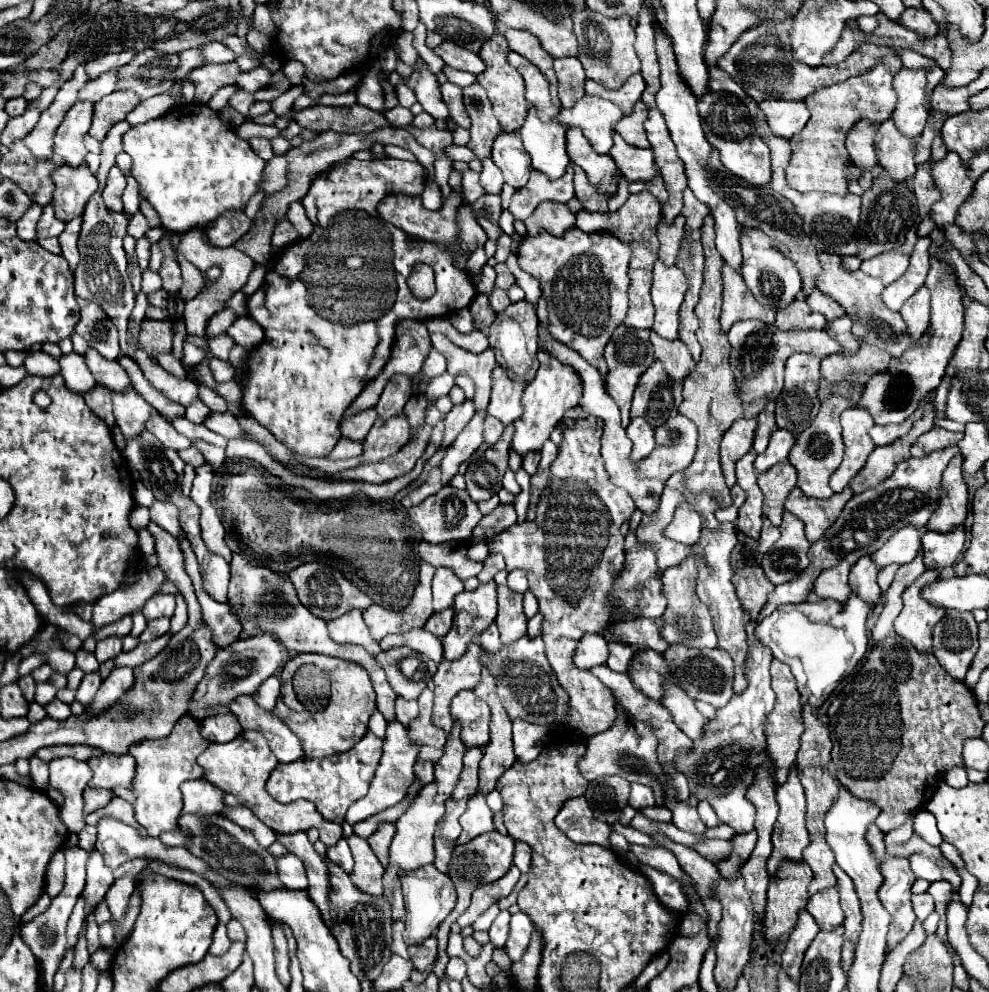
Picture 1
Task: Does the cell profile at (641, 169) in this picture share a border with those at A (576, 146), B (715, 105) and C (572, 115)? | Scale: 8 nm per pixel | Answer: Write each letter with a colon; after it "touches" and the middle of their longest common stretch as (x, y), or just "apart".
A: touches (615, 164)
B: apart
C: touches (612, 142)

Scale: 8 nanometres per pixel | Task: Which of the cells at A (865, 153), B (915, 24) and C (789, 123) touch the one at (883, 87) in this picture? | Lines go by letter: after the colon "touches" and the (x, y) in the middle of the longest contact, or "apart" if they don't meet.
A: touches (846, 147)
B: apart
C: touches (807, 120)

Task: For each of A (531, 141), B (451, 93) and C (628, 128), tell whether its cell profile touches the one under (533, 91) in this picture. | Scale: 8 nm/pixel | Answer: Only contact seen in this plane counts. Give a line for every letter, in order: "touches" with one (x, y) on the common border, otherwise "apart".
A: touches (539, 116)
B: apart
C: apart

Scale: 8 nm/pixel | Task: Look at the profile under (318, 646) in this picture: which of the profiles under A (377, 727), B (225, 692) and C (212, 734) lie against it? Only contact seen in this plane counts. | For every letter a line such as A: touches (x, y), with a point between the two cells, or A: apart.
A: touches (382, 714)
B: touches (273, 635)
C: apart

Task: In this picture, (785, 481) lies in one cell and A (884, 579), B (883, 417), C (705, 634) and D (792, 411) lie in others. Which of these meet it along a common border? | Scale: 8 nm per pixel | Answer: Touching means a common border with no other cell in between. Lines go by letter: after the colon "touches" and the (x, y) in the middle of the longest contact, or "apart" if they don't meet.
A: apart
B: apart
C: apart
D: apart

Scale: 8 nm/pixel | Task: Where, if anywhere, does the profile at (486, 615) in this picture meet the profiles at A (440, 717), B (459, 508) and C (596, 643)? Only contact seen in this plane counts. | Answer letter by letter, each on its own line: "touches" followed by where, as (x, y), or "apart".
A: touches (462, 655)
B: apart
C: apart

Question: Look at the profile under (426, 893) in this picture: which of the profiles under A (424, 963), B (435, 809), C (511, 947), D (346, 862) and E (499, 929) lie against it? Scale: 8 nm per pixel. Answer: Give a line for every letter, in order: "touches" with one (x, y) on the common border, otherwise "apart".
A: touches (423, 940)
B: touches (401, 886)
C: apart
D: apart
E: apart

